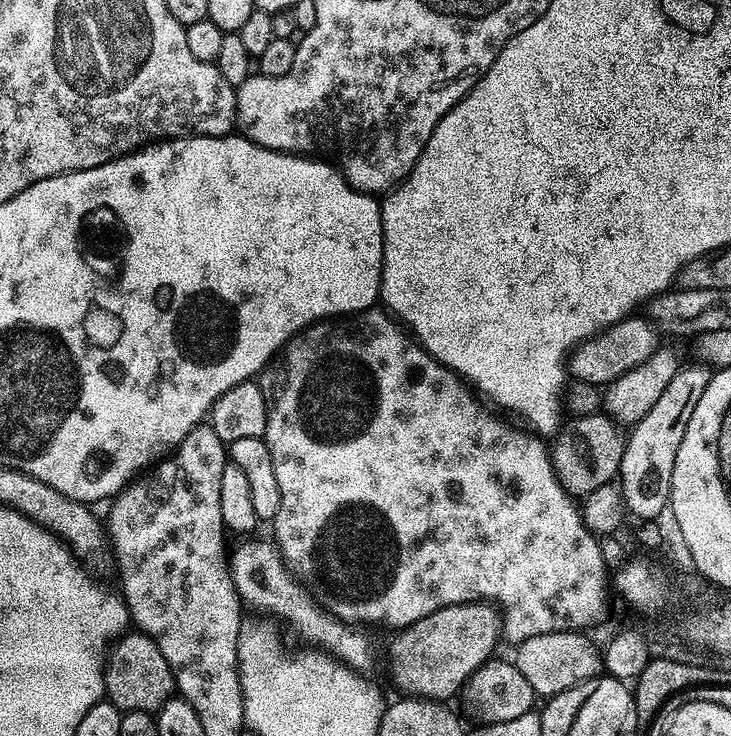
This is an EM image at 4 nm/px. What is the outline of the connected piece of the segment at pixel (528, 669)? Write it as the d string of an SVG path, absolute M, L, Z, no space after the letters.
M580 630L551 632L526 638L522 643L515 645L514 663L523 677L530 682L537 697L557 696L582 682L596 679L605 671L601 649L596 649L595 642L588 636L591 635Z

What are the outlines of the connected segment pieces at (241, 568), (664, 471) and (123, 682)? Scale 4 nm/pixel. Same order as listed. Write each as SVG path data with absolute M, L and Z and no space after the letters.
M252 540L240 542L230 556L232 565L232 577L236 583L236 589L241 601L253 604L256 608L265 608L273 617L281 616L284 620L289 620L302 635L306 636L309 643L318 645L323 651L339 658L350 668L363 669L364 664L364 636L363 631L349 626L342 620L331 616L324 611L301 581L289 572L284 565L279 551L271 543L264 540Z
M681 367L674 378L666 385L666 390L658 397L658 402L647 410L644 417L631 425L624 441L624 453L618 473L620 493L624 496L627 511L632 512L641 521L656 520L665 515L672 499L672 475L674 474L674 458L678 458L678 446L682 446L682 434L686 434L686 426L690 422L690 414L694 414L694 406L698 406L698 398L702 398L702 390L712 381L712 372L707 367Z
M139 630L129 631L112 645L104 666L104 691L107 699L121 713L150 712L157 713L176 692L176 679L172 677L162 650L149 636Z

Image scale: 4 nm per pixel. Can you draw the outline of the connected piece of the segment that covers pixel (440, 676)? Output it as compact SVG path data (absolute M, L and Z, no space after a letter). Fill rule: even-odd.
M488 602L451 604L442 610L434 610L434 614L426 614L426 618L418 618L418 622L399 629L393 636L396 637L388 648L388 672L393 682L404 691L401 693L422 700L448 702L484 663L493 659L496 639L499 641L502 636L502 620L497 609Z

